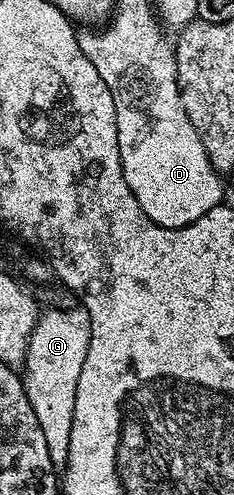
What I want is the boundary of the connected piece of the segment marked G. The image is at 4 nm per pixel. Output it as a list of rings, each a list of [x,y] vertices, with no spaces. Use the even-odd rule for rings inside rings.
[[[75,304],[64,310],[44,309],[27,342],[27,358],[21,367],[23,387],[29,396],[29,404],[33,404],[37,424],[41,424],[41,432],[45,432],[49,460],[53,460],[57,468],[67,464],[73,433],[73,404],[77,404],[77,380],[89,352],[90,339],[89,312],[82,305]]]

